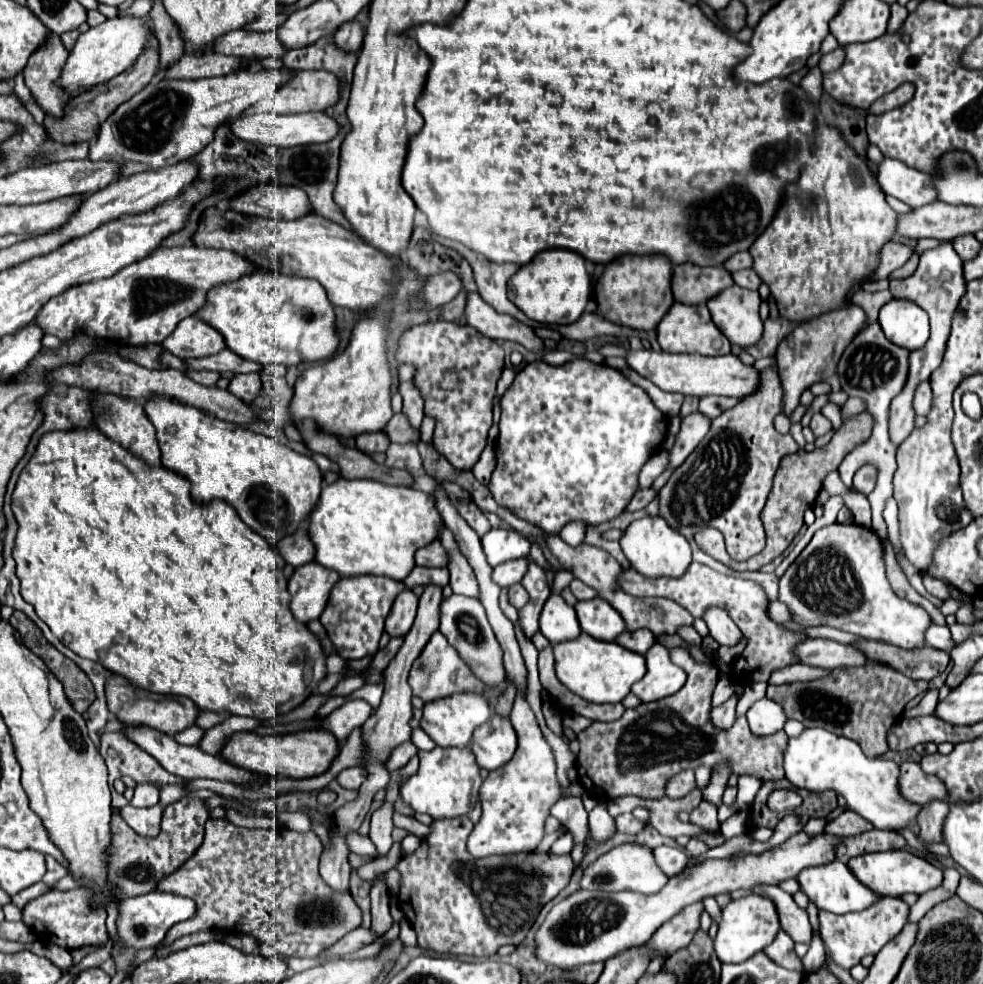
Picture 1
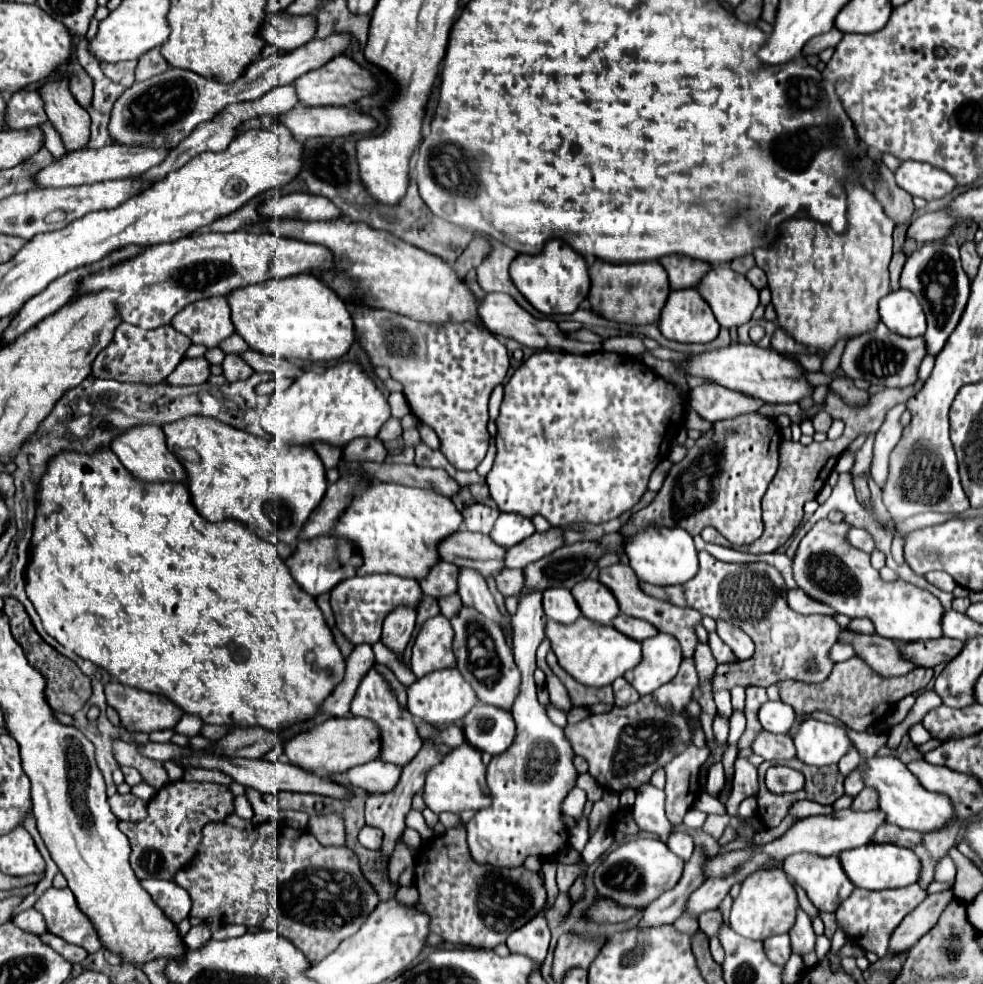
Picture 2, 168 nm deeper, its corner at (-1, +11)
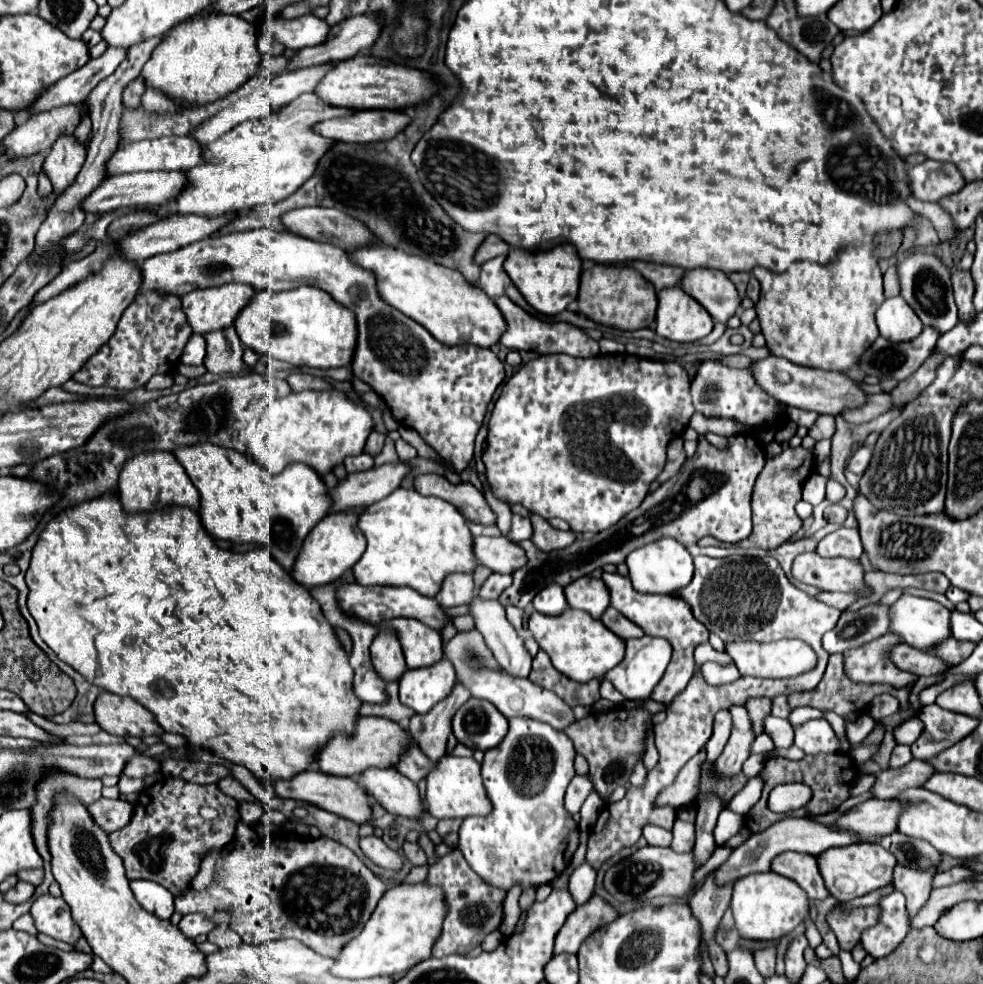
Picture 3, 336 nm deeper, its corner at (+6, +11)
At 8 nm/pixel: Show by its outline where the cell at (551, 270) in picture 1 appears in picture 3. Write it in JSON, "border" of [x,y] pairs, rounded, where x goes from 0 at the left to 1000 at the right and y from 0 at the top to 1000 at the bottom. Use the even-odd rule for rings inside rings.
{"border":[[[580,247],[566,249],[560,255],[539,257],[533,253],[519,253],[513,273],[533,304],[553,320],[566,320],[574,316],[586,302],[588,302],[588,288],[590,288],[590,261],[586,251]]]}

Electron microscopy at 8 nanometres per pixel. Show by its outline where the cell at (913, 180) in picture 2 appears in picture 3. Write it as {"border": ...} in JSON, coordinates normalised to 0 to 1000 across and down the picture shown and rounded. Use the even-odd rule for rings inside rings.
{"border":[[[942,162],[924,172],[924,188],[932,202],[954,204],[962,198],[977,194],[983,184],[968,166],[956,166]]]}

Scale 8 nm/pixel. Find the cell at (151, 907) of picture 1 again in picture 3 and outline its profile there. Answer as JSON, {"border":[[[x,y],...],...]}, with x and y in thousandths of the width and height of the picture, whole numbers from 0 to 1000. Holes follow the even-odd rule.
{"border":[[[134,895],[132,903],[138,912],[138,916],[153,928],[161,930],[163,934],[173,934],[177,928],[177,912],[171,903],[157,895]]]}

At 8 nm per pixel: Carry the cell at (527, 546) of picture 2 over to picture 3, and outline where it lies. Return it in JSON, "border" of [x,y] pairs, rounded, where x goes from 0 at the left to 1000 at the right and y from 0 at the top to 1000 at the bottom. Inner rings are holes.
{"border":[[[541,521],[539,525],[543,542],[539,546],[539,550],[549,558],[549,560],[564,560],[564,558],[574,558],[578,556],[586,544],[582,540],[568,540],[564,538],[555,527],[551,527],[549,523]]]}

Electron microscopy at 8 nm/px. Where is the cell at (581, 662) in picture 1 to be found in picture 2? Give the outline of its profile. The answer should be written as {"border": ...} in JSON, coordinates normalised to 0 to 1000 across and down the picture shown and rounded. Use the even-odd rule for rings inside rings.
{"border":[[[589,627],[581,635],[556,631],[554,647],[561,651],[561,660],[569,670],[569,676],[589,694],[599,698],[622,696],[628,688],[634,688],[638,680],[644,680],[652,672],[652,653],[638,649],[638,645],[626,641],[624,635],[609,635],[597,627]]]}

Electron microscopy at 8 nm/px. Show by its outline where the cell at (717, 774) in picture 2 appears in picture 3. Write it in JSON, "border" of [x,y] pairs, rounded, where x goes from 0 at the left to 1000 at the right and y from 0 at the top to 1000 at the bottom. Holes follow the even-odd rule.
{"border":[[[739,721],[728,725],[728,729],[726,729],[726,745],[724,745],[722,753],[718,755],[718,763],[720,763],[718,773],[726,773],[734,765],[734,761],[737,761],[741,749],[743,749],[743,741],[745,741],[743,735],[745,735],[745,731],[743,731],[743,725]]]}

